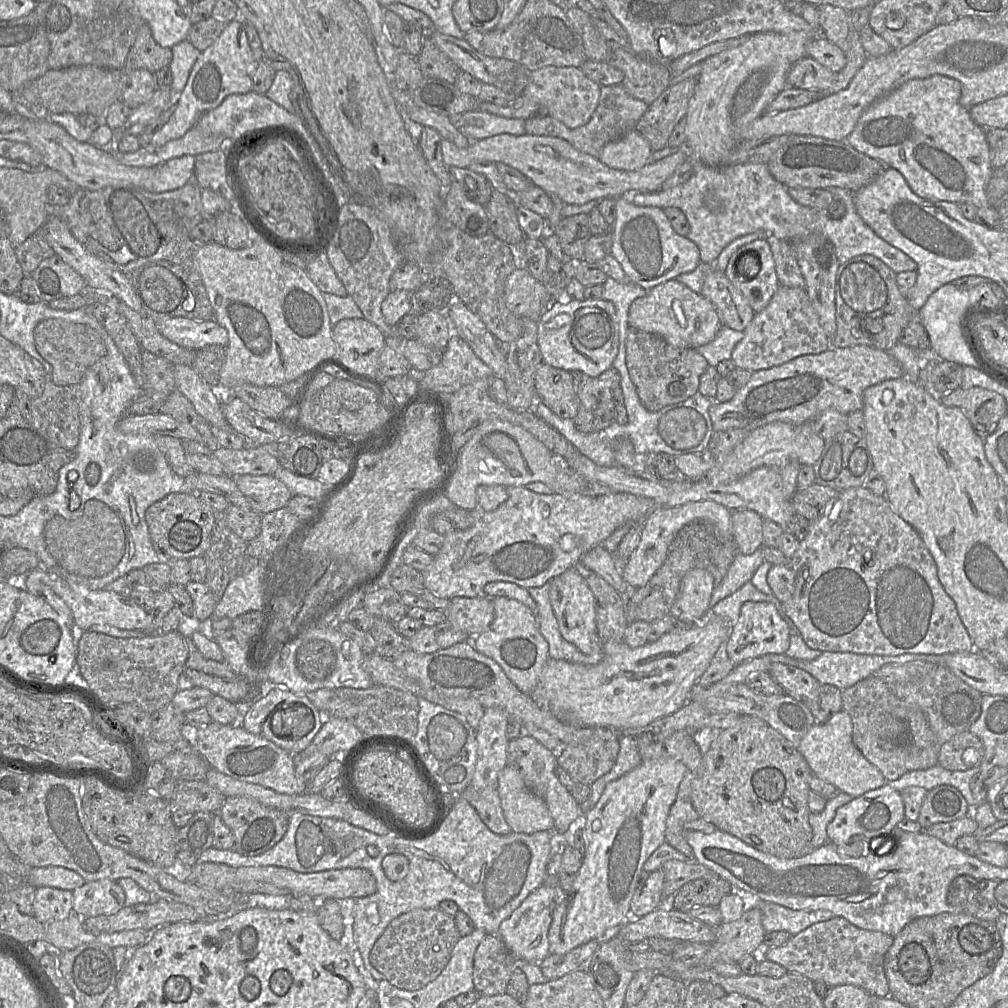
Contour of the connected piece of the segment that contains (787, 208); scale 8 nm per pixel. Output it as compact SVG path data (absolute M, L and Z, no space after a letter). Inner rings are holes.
M692 159L693 174L683 184L652 193L634 193L631 201L638 207L678 208L689 223L688 239L694 242L700 253L700 262L714 264L722 250L733 240L756 231L791 241L796 237L818 233L828 238L835 247L840 264L859 255L871 255L886 264L896 274L917 271L917 264L900 249L880 238L859 216L854 204L854 193L842 188L828 187L835 200L845 205L845 215L832 219L827 209L812 208L795 202L788 188L769 172L766 163L745 163L722 167L703 165ZM706 193L718 195L721 211L710 211L703 202Z

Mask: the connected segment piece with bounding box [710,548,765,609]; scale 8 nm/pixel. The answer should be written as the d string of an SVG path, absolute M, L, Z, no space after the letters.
M758 548L750 555L737 552L725 577L715 585L710 599L710 609L720 600L750 581L755 571L764 561L762 548Z

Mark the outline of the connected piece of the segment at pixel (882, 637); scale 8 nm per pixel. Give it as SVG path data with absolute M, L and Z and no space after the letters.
M865 486L841 490L836 500L827 504L823 513L810 521L806 536L789 566L795 573L795 588L792 596L782 603L784 613L812 649L823 652L852 652L867 655L898 656L901 654L943 655L956 652L973 651L973 642L956 610L955 602L943 589L937 575L936 563L917 531L894 512L884 495L876 495Z

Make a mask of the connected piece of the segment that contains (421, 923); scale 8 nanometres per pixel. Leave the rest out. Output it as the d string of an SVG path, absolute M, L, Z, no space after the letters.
M439 908L415 909L399 915L389 923L372 947L369 961L397 988L420 990L446 967L460 937L454 917Z

